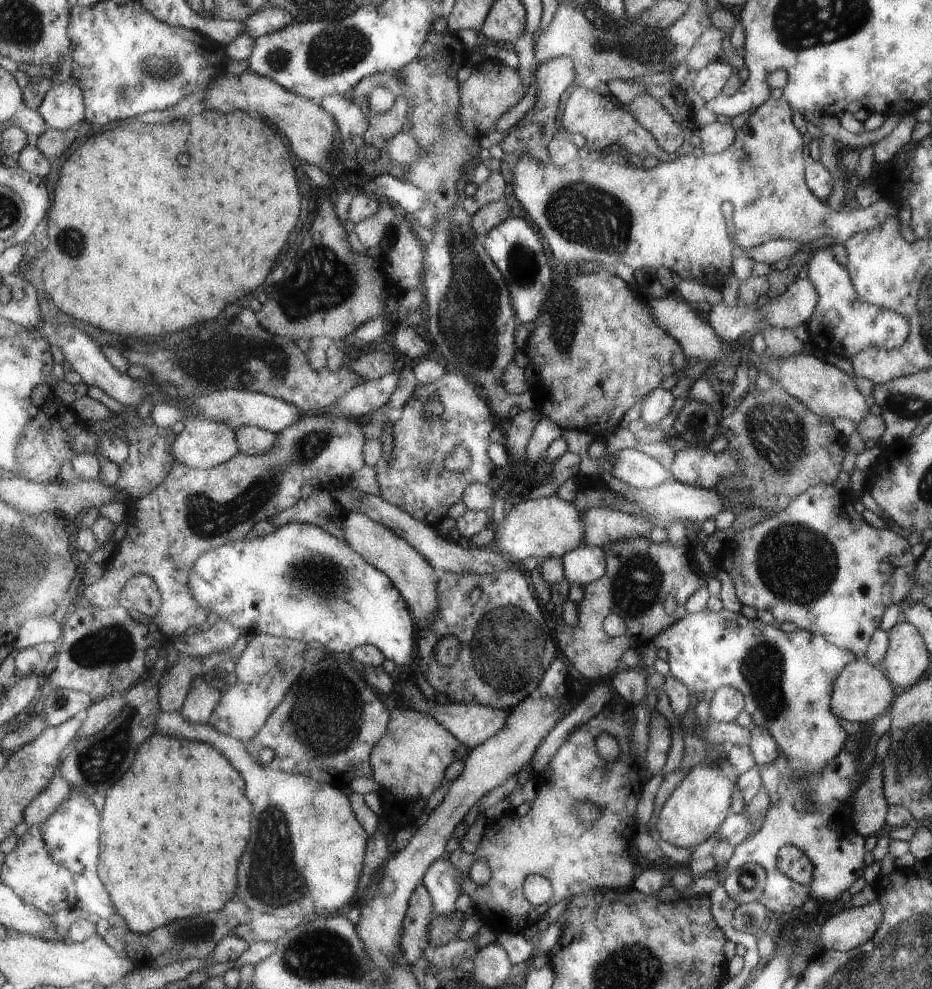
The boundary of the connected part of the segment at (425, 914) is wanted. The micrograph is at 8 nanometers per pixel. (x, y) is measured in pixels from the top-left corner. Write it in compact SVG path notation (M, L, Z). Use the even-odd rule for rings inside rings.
M420 885L410 900L410 908L405 916L403 934L401 934L401 950L412 965L421 964L421 956L429 943L429 927L433 924L433 898L424 885Z

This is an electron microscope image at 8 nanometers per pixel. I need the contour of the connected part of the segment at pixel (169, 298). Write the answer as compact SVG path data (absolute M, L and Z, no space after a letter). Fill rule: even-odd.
M201 110L197 114L187 116L185 120L177 120L171 124L143 124L143 122L131 122L123 120L115 130L95 134L91 136L81 148L77 148L71 158L61 168L61 178L55 186L53 196L53 208L49 212L49 246L47 246L47 264L43 272L45 290L53 296L55 306L75 316L81 322L93 324L101 330L107 330L111 334L123 334L123 336L163 336L175 330L185 330L195 324L205 324L217 318L229 304L237 302L239 298L255 292L263 286L267 276L271 274L285 242L289 240L291 232L297 226L301 214L301 190L299 180L295 174L295 166L291 162L291 152L287 150L285 140L263 120L249 116L247 112L233 112L233 114L221 114L217 110ZM181 154L189 154L191 162L187 166L181 166L177 160ZM199 276L203 280L203 292L199 292L199 302L207 306L181 306L185 302L183 290L191 286L191 278Z

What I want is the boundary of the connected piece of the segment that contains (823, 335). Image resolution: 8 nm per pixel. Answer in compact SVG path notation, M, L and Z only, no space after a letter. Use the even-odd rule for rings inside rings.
M829 246L811 252L803 273L817 294L815 306L806 322L809 343L813 348L851 360L863 348L891 350L903 344L908 332L905 318L889 309L859 302L855 298L847 271L835 261Z

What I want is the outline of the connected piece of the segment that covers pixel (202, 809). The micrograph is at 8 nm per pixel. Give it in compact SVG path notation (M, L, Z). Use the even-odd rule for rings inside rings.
M159 732L155 733L151 740L147 740L147 744L141 744L139 752L135 754L133 768L125 774L123 780L119 780L119 784L115 784L111 788L111 792L107 792L107 804L101 810L103 812L103 856L99 860L99 876L103 876L103 884L107 884L107 890L111 892L111 898L115 900L115 908L127 922L127 926L133 932L151 934L157 926L169 924L177 918L223 910L223 906L233 898L233 894L237 890L237 866L239 866L239 860L241 860L241 856L247 848L247 842L249 842L251 818L253 818L251 810L253 810L253 806L245 794L243 776L211 744Z

